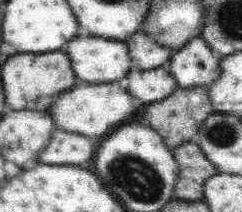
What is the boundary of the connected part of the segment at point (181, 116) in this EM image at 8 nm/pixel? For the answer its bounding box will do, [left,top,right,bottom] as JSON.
[143,86,214,151]

